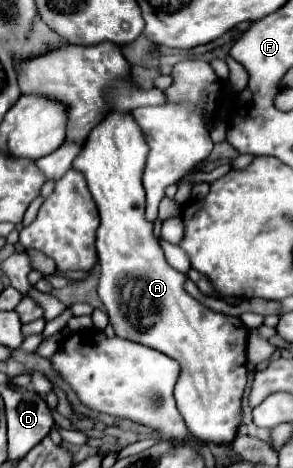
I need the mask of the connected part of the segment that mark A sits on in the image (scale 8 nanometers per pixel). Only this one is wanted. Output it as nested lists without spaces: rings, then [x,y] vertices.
[[[110,111],[88,135],[84,149],[74,159],[74,169],[82,171],[90,193],[100,211],[100,227],[96,237],[98,259],[102,265],[98,295],[108,311],[114,333],[122,339],[146,345],[150,349],[158,349],[164,355],[176,359],[182,367],[180,379],[174,389],[174,399],[180,415],[184,417],[186,427],[204,441],[214,441],[220,445],[228,445],[236,437],[236,429],[240,425],[240,401],[246,389],[246,337],[248,329],[238,317],[230,317],[224,313],[216,313],[196,301],[186,293],[184,281],[186,275],[172,269],[164,257],[164,251],[158,245],[152,229],[154,225],[144,219],[144,187],[142,187],[142,171],[146,165],[148,145],[140,125],[132,119],[132,113]]]

